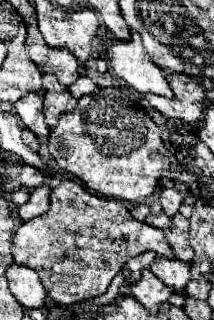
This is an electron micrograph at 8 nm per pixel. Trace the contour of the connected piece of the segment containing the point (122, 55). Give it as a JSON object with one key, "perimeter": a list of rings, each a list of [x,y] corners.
{"perimeter":[[[131,31],[129,41],[113,41],[105,53],[113,73],[127,81],[135,91],[163,97],[173,95],[173,91],[169,91],[169,83],[165,81],[165,73],[149,59],[137,31]]]}

